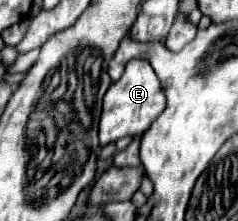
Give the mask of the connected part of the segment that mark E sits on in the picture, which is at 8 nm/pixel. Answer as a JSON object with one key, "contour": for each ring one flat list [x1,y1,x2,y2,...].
{"contour":[[131,59,125,67,123,77,109,87,103,97,103,113,99,121,99,143,105,147,107,143,115,143,125,135,141,135,165,109,165,95,161,91,159,79,151,65,141,59]]}

